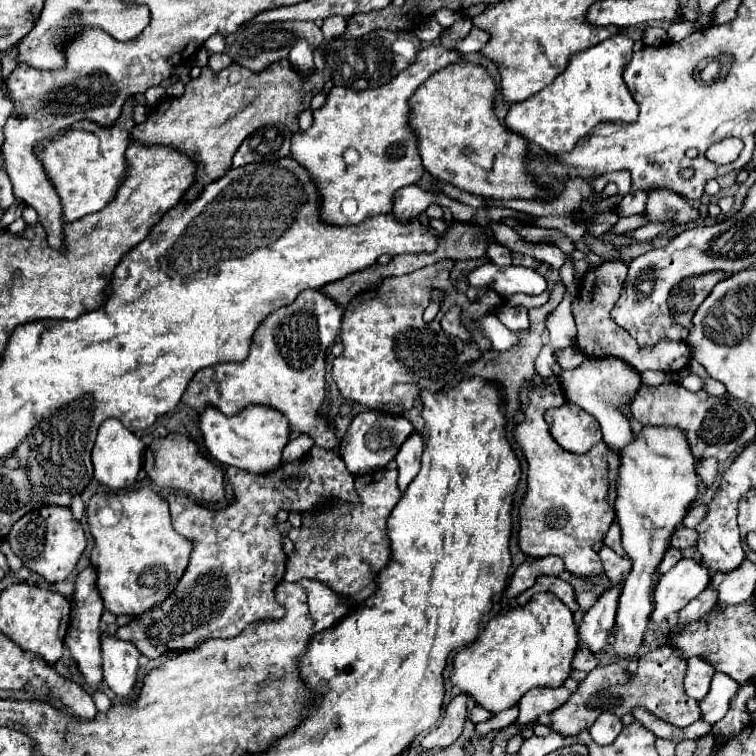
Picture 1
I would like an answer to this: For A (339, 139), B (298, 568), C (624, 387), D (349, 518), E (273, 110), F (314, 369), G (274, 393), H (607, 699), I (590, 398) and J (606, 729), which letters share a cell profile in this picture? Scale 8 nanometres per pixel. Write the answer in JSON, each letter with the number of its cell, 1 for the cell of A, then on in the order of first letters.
{"A":1,"B":2,"C":3,"D":2,"E":4,"F":5,"G":5,"H":6,"I":3,"J":7}

